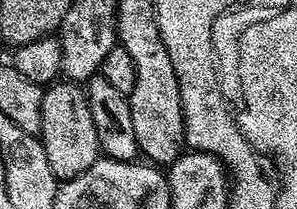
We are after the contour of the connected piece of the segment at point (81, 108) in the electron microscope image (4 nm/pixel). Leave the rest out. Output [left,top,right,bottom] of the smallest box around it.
[39,79,102,183]

